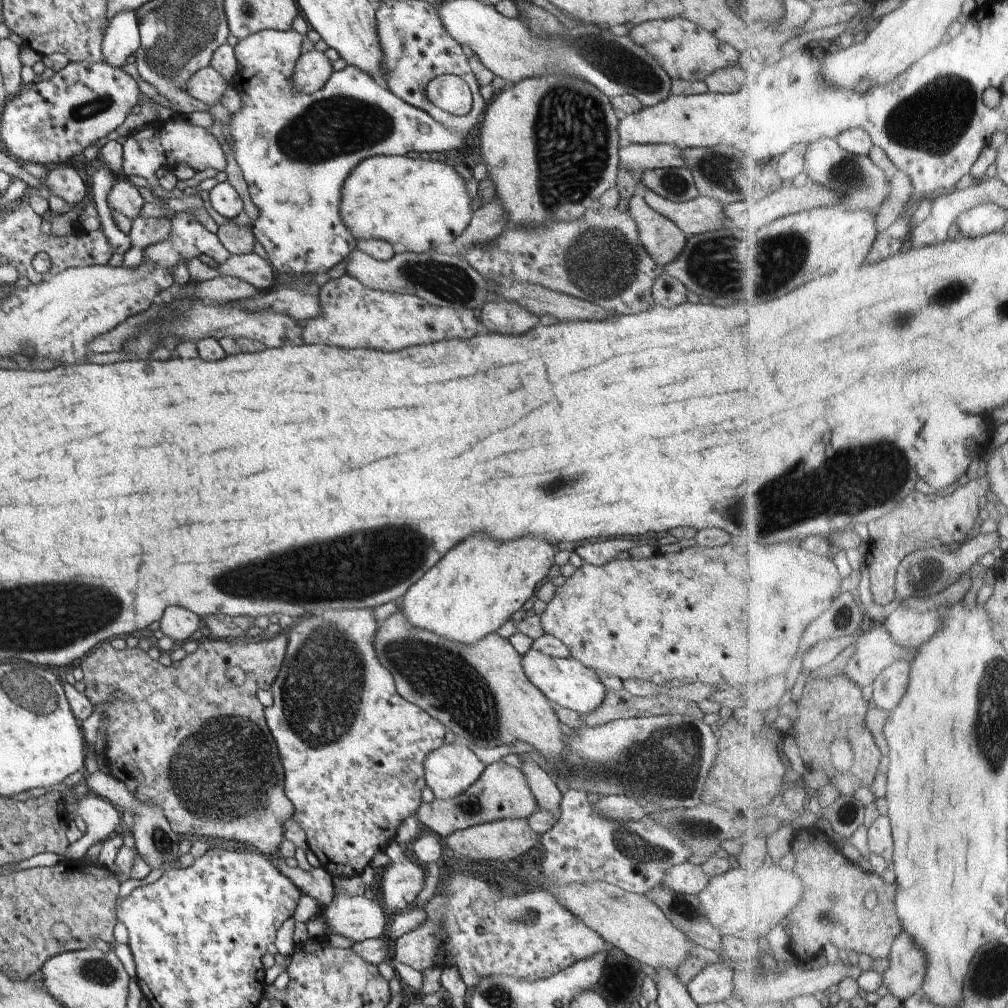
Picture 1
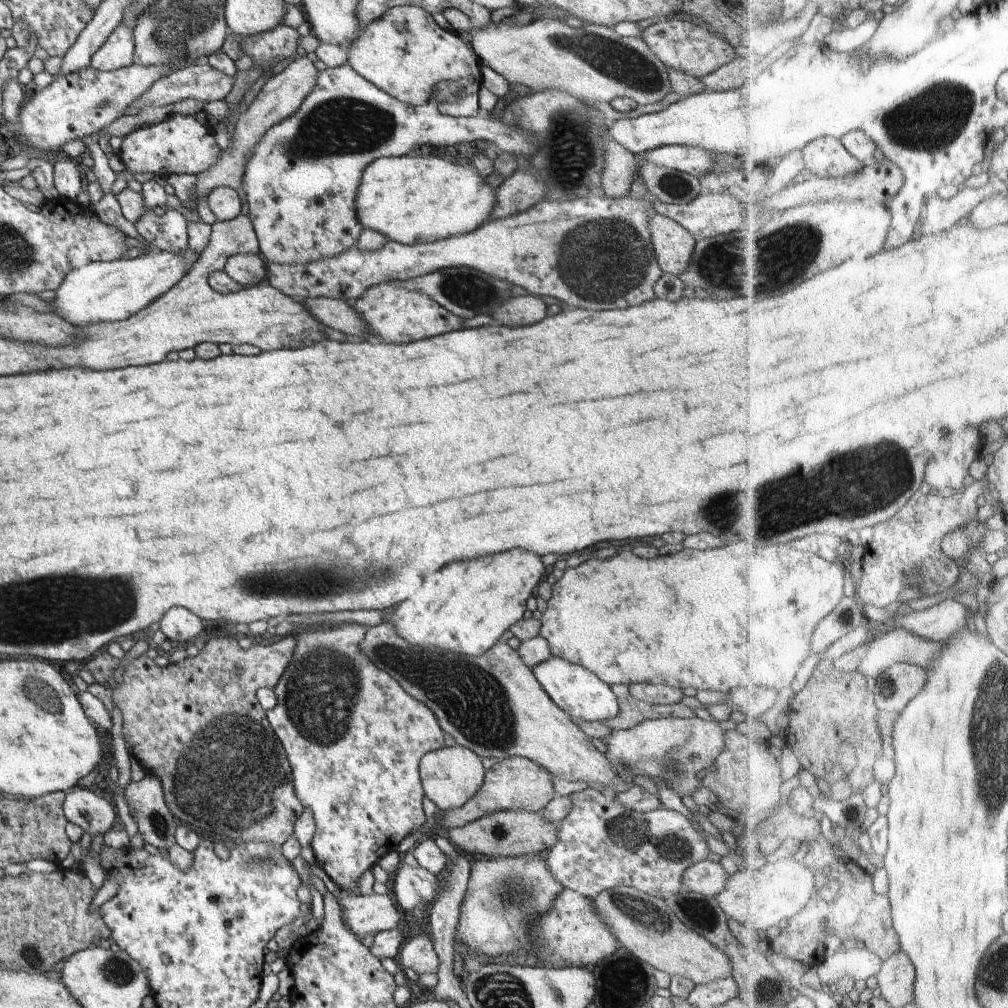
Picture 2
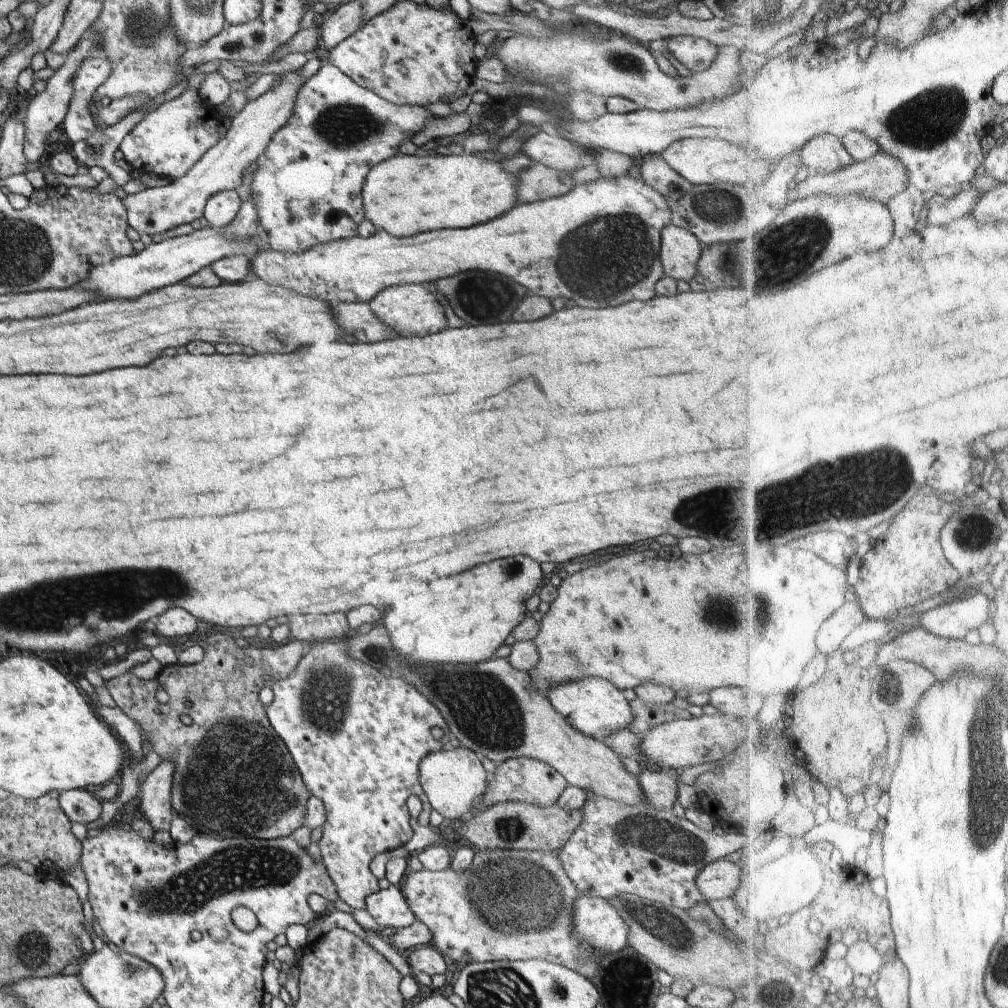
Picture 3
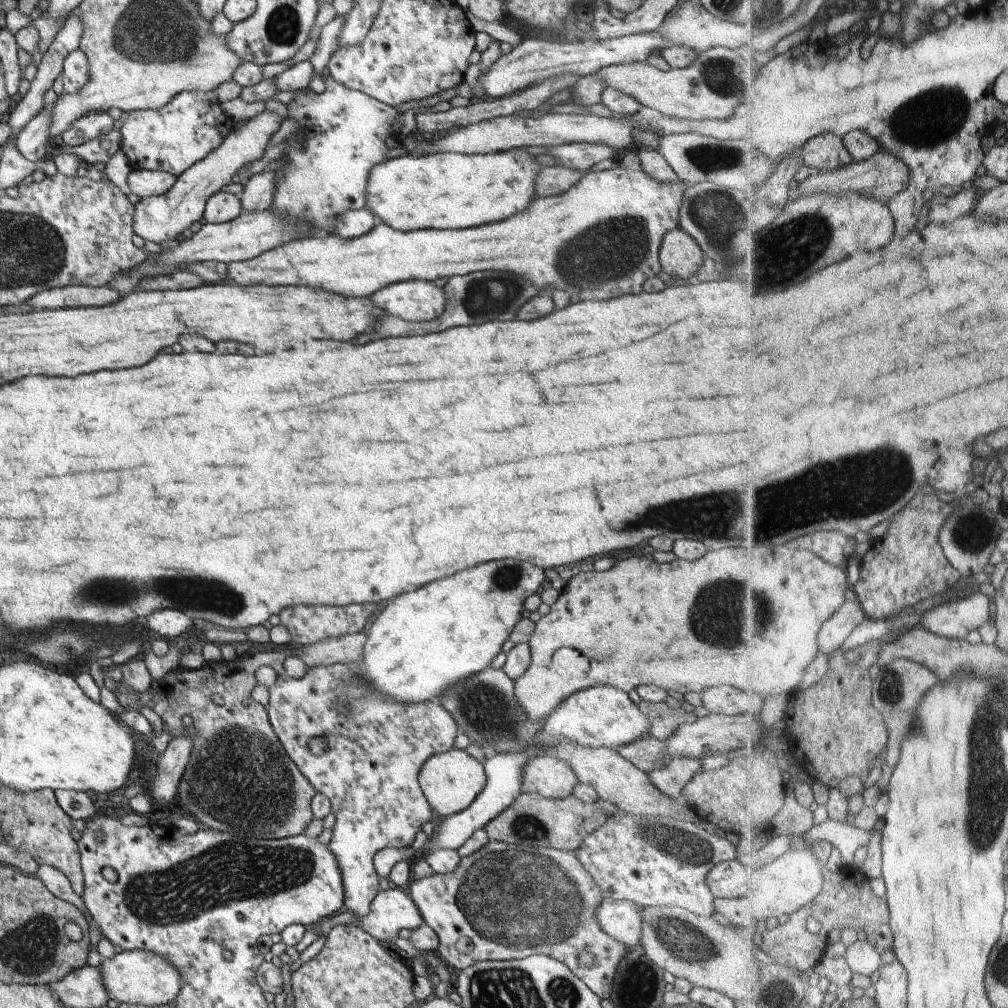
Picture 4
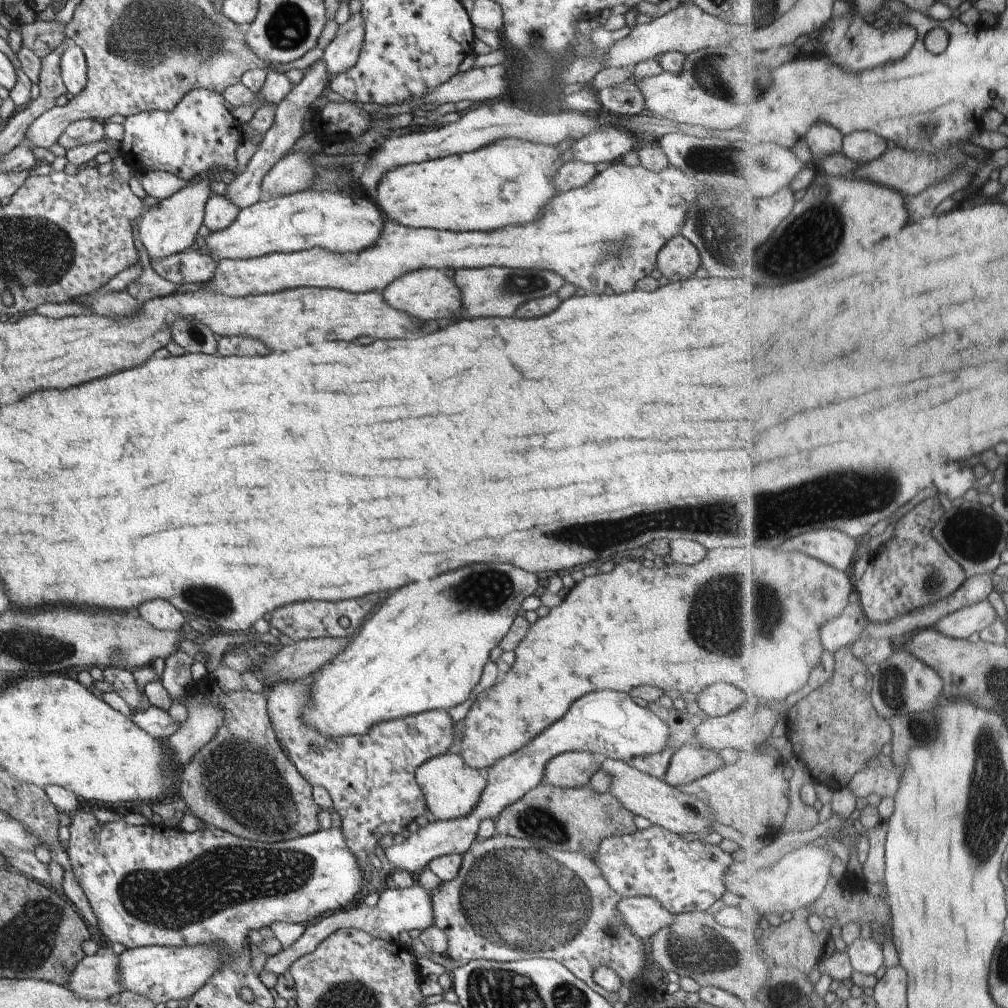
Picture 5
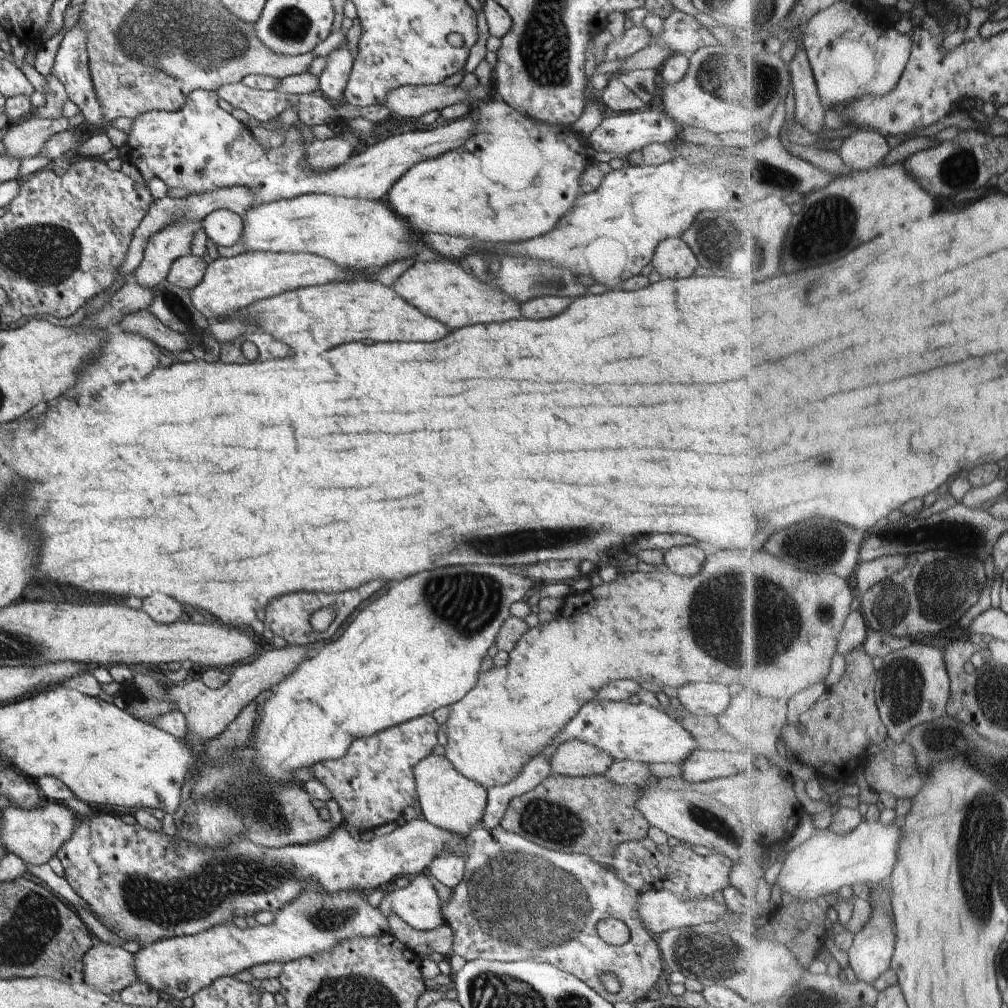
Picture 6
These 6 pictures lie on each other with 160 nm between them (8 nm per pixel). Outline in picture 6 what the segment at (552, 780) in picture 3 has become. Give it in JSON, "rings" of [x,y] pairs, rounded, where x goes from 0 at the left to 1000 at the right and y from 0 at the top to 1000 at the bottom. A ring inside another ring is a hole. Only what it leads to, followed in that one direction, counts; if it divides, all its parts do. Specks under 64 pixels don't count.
{"rings":[[[571,733],[558,737],[546,753],[548,768],[563,771],[599,769],[609,756],[602,746]]]}

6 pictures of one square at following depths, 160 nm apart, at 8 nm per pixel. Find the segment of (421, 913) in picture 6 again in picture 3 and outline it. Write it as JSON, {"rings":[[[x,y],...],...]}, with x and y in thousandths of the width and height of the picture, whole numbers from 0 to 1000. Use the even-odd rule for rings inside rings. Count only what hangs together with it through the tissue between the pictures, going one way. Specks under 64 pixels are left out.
{"rings":[[[392,879],[376,883],[362,893],[362,902],[377,921],[406,920],[412,911],[398,883]]]}

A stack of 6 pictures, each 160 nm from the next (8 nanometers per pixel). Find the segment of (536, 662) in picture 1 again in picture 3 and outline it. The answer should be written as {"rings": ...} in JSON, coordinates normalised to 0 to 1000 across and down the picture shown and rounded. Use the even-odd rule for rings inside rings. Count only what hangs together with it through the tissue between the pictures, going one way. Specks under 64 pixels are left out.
{"rings":[[[593,672],[556,678],[546,682],[542,688],[550,704],[555,706],[563,718],[578,726],[579,729],[596,735],[610,724],[621,723],[628,713],[626,700],[616,685],[606,677]]]}

